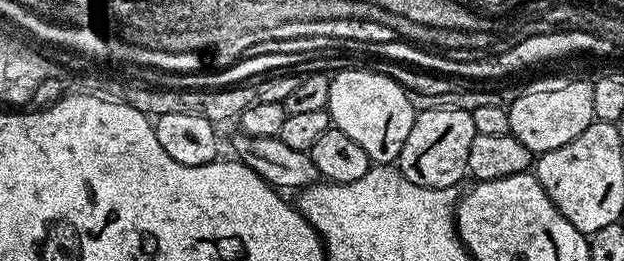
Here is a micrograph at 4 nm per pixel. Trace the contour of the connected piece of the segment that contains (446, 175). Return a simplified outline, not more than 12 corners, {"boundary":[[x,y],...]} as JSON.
{"boundary":[[454,105],[420,111],[397,166],[413,185],[455,187],[475,126]]}

